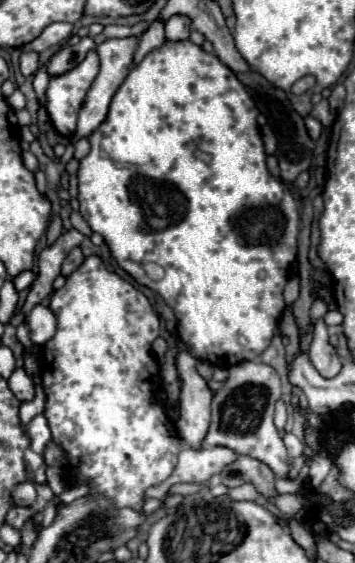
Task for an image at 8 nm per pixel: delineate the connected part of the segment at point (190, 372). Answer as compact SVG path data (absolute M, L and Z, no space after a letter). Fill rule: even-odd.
M184 351L176 353L174 365L178 371L178 377L182 381L180 395L178 395L178 407L180 407L180 419L176 423L180 439L192 447L202 447L202 439L210 425L210 395L214 391L208 387L208 381L196 371L196 359Z

